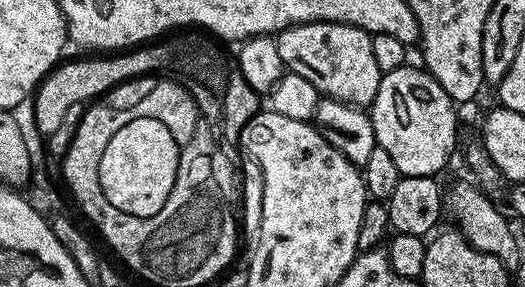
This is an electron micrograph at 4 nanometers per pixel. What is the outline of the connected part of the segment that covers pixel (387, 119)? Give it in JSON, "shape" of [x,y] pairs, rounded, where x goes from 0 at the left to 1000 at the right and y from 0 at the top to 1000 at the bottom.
{"shape":[[[773,223],[764,230],[752,251],[737,251],[728,258],[726,289],[722,293],[722,321],[714,334],[710,366],[707,373],[707,408],[710,418],[710,443],[714,446],[714,474],[718,477],[718,502],[735,523],[743,537],[745,557],[752,557],[752,585],[760,585],[760,599],[766,613],[781,620],[783,613],[813,613],[823,620],[838,610],[838,592],[846,585],[855,564],[855,547],[863,537],[863,505],[870,495],[870,397],[867,387],[867,359],[863,345],[851,334],[848,310],[819,265],[815,244],[808,237],[796,237],[792,244],[785,223]]]}

